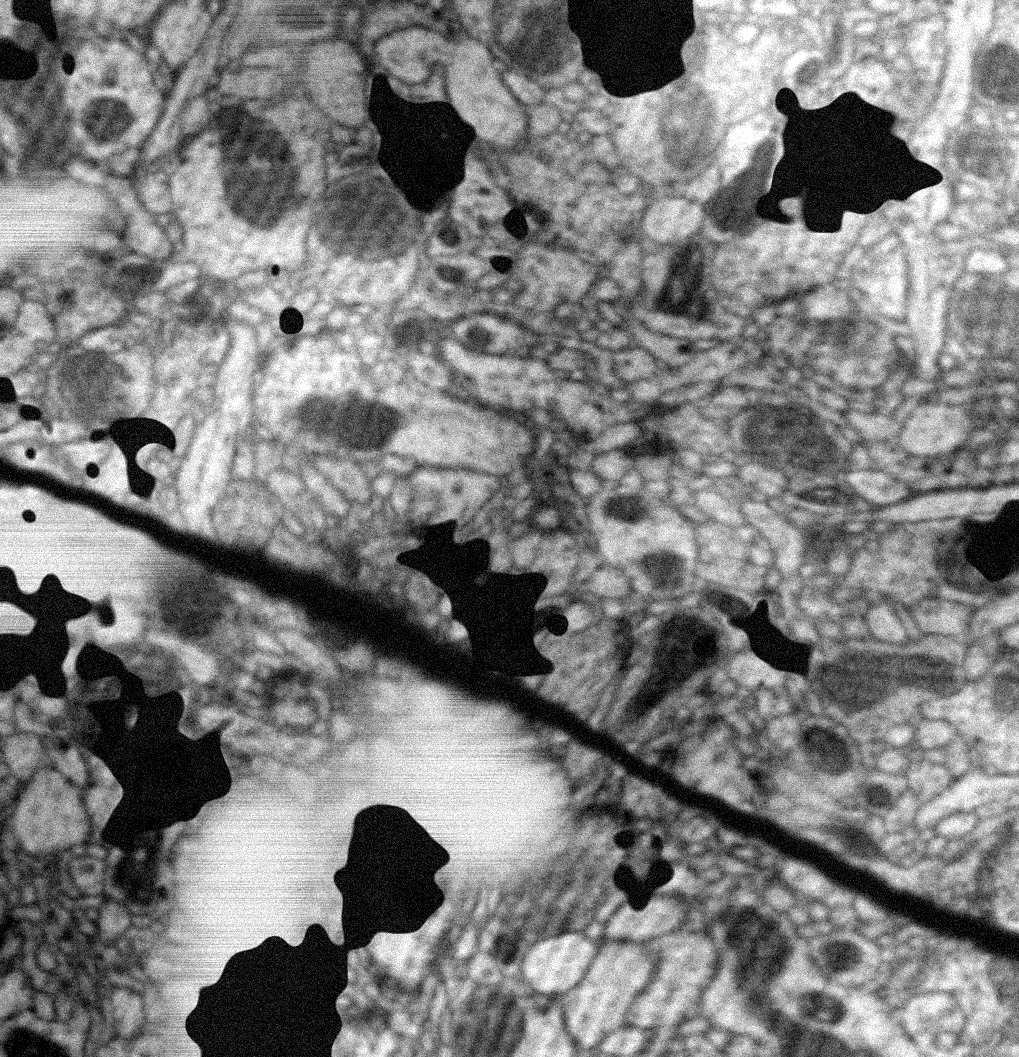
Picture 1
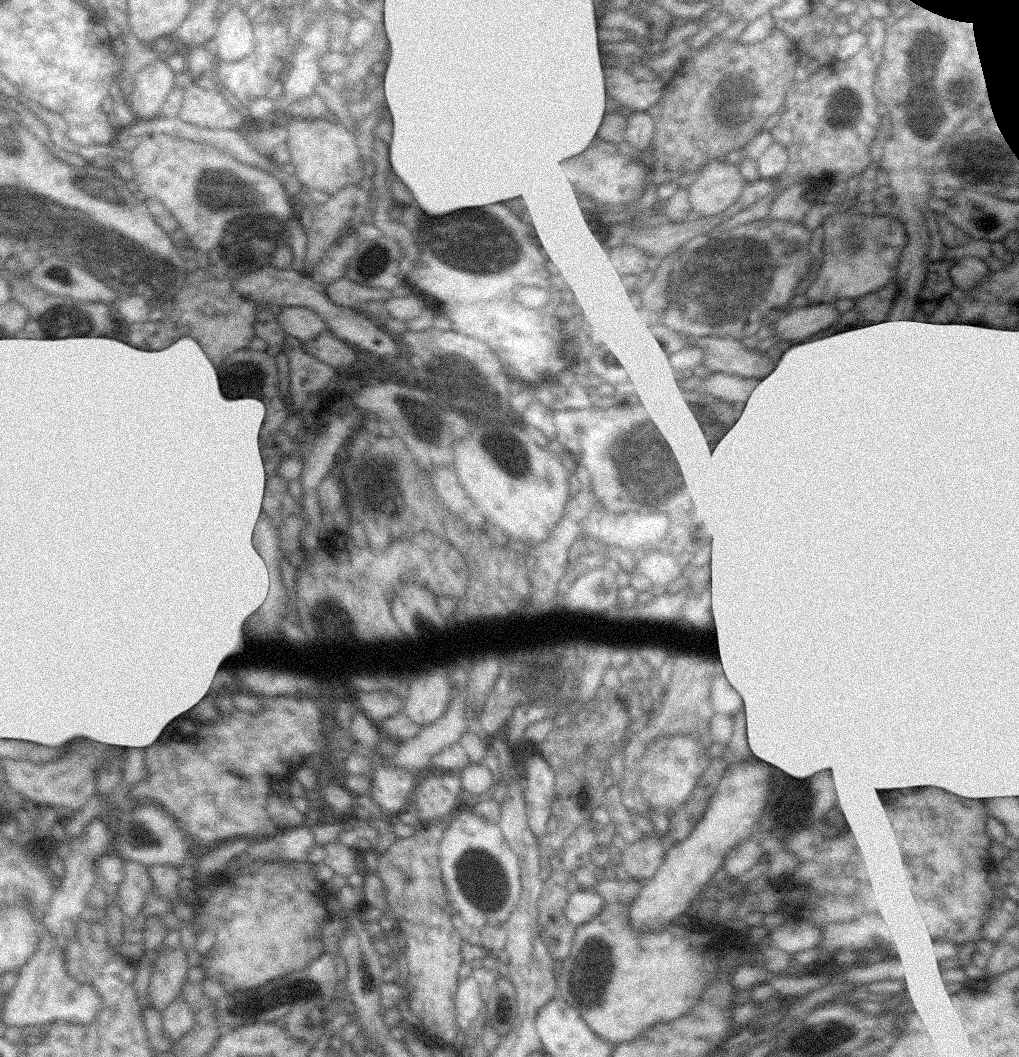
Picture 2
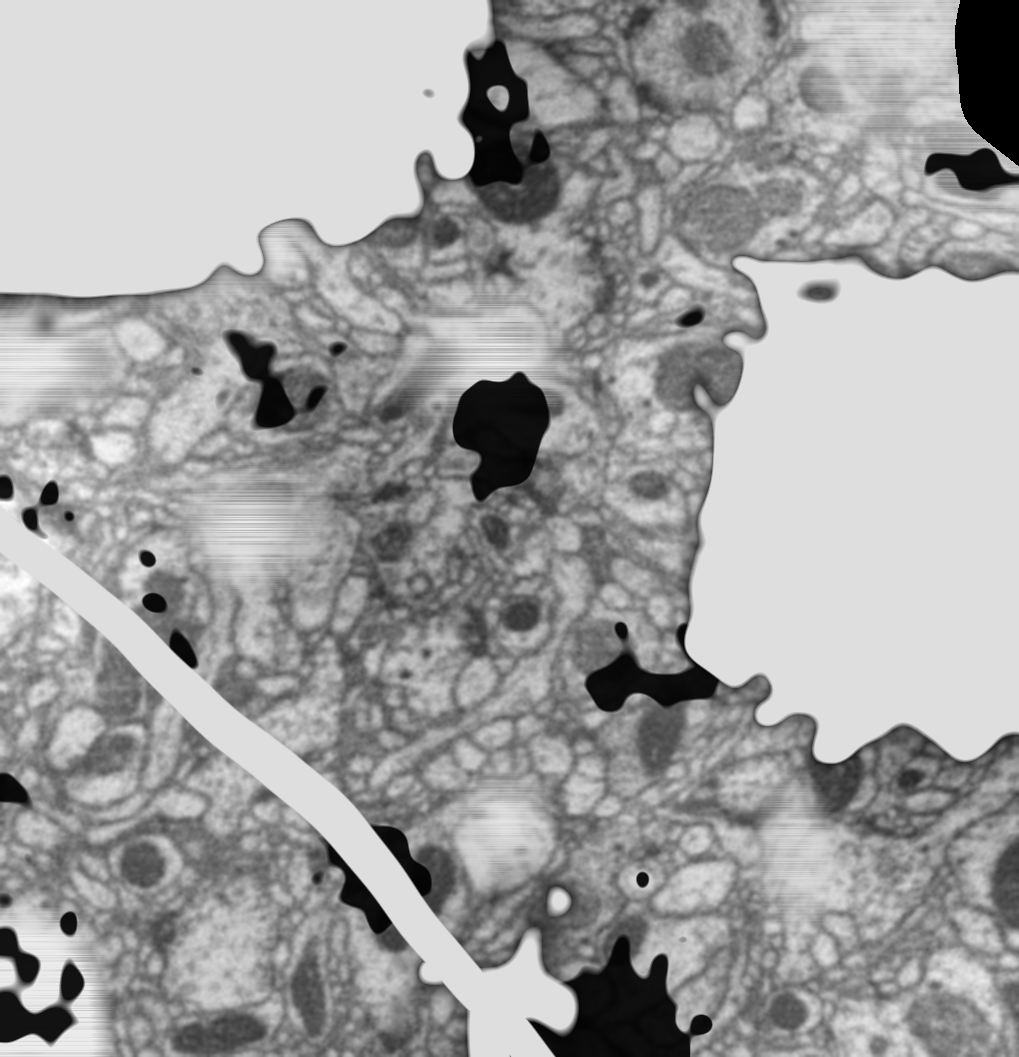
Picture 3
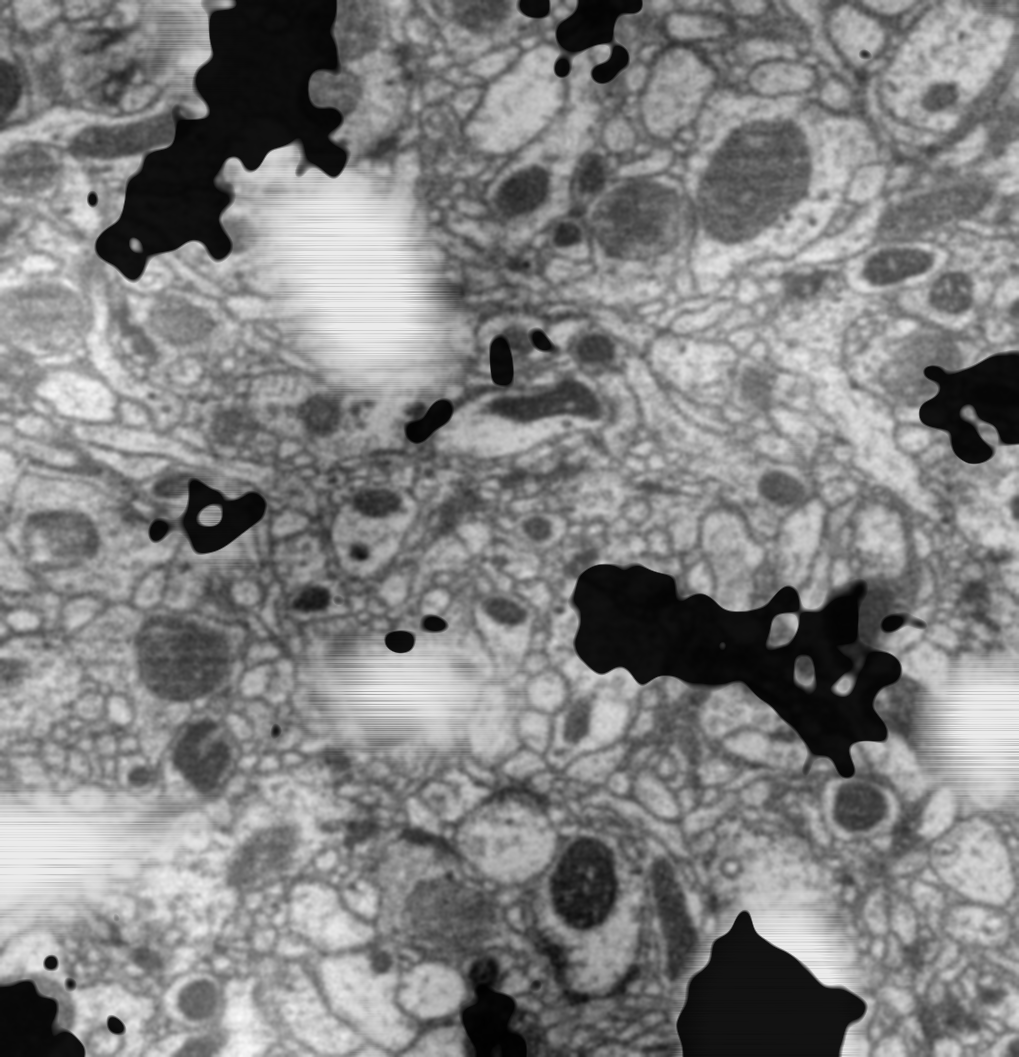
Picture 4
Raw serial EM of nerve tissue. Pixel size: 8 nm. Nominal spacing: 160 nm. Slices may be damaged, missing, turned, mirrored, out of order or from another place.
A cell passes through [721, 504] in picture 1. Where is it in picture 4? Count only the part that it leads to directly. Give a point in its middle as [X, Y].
[288, 522]

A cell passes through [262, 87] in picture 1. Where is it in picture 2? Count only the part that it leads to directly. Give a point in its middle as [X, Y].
[201, 108]

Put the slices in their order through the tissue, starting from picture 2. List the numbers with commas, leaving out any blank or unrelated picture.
2, 3, 4, 1

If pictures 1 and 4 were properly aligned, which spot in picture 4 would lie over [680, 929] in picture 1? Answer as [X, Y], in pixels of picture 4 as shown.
[319, 960]

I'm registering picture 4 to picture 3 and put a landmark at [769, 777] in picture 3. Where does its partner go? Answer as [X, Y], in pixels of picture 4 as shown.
[274, 783]

